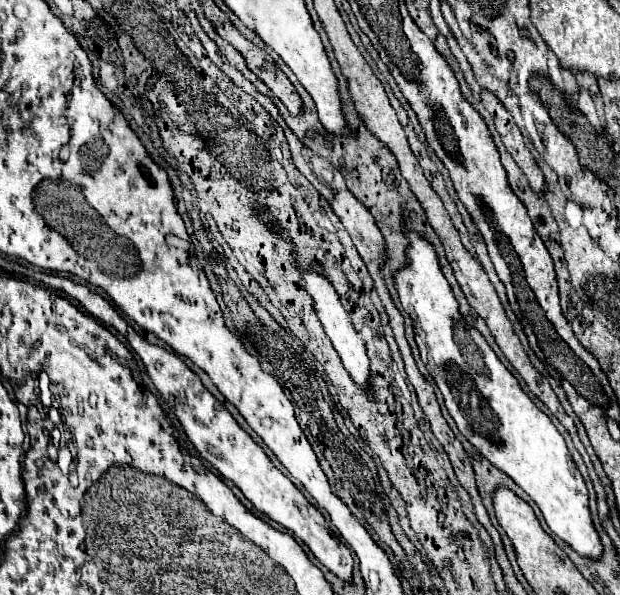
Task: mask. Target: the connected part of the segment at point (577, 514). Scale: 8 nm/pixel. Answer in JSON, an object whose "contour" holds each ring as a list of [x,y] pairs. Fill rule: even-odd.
{"contour":[[[411,230],[407,232],[407,238],[411,242],[407,248],[409,262],[407,268],[395,274],[399,300],[403,310],[413,318],[417,330],[415,334],[421,334],[421,340],[429,348],[429,362],[425,362],[425,366],[439,386],[445,406],[459,432],[479,450],[483,458],[505,472],[519,488],[529,494],[529,498],[539,506],[547,526],[565,544],[569,544],[583,558],[599,560],[603,554],[603,544],[589,512],[589,492],[563,436],[557,432],[549,416],[531,402],[517,378],[503,366],[485,338],[473,328],[469,328],[469,334],[481,348],[485,364],[491,366],[491,376],[479,376],[463,360],[459,346],[453,340],[453,326],[463,318],[459,314],[451,286],[439,268],[435,248]]]}

